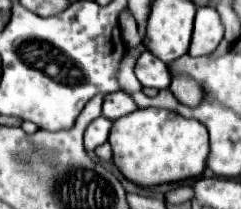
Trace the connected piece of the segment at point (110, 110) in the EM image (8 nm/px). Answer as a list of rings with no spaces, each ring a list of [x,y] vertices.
[[[113,92],[113,94],[103,96],[103,116],[109,120],[117,120],[135,110],[137,106],[127,92]]]

